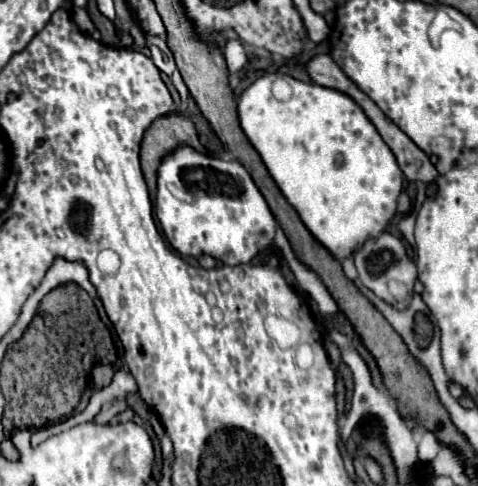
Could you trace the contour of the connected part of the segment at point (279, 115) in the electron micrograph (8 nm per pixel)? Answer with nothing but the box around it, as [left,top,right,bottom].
[237,74,403,260]

